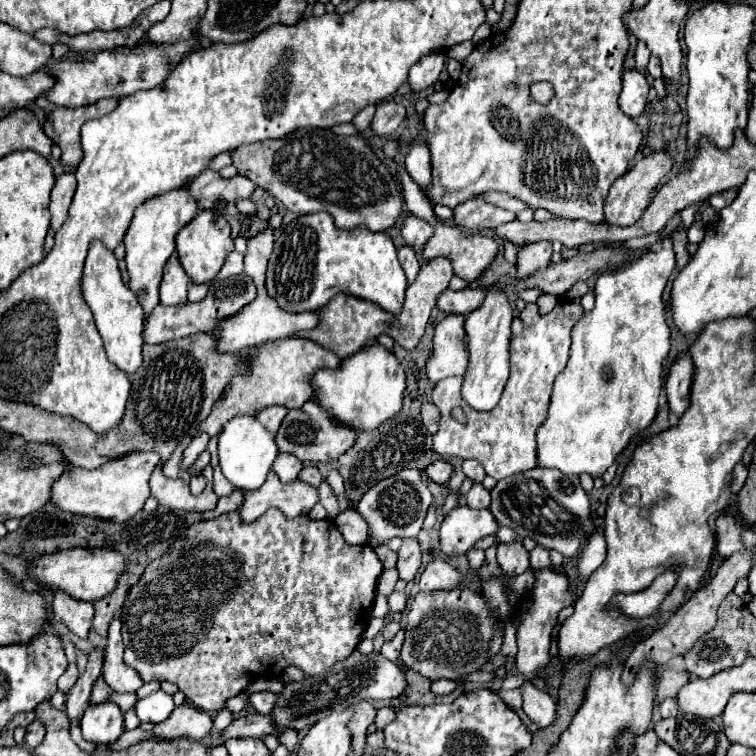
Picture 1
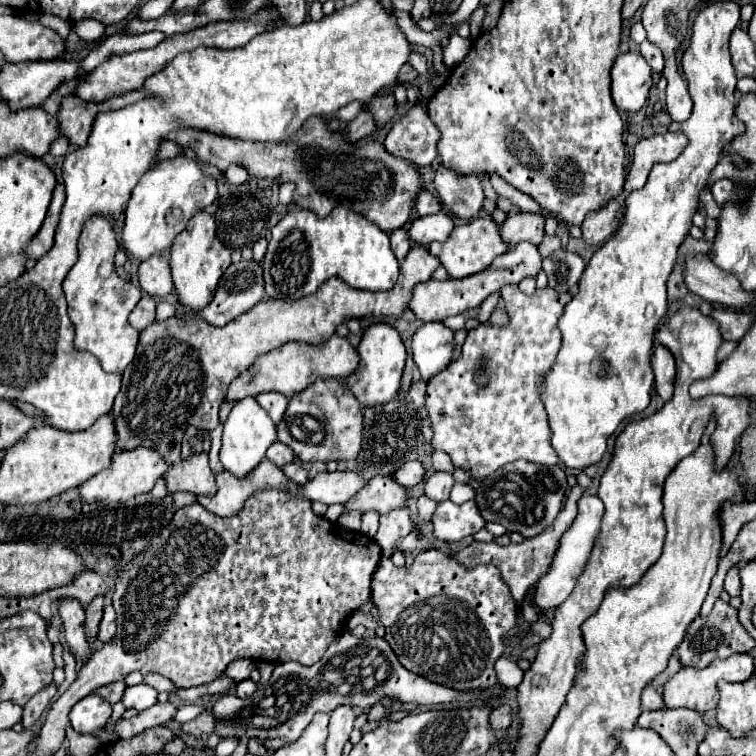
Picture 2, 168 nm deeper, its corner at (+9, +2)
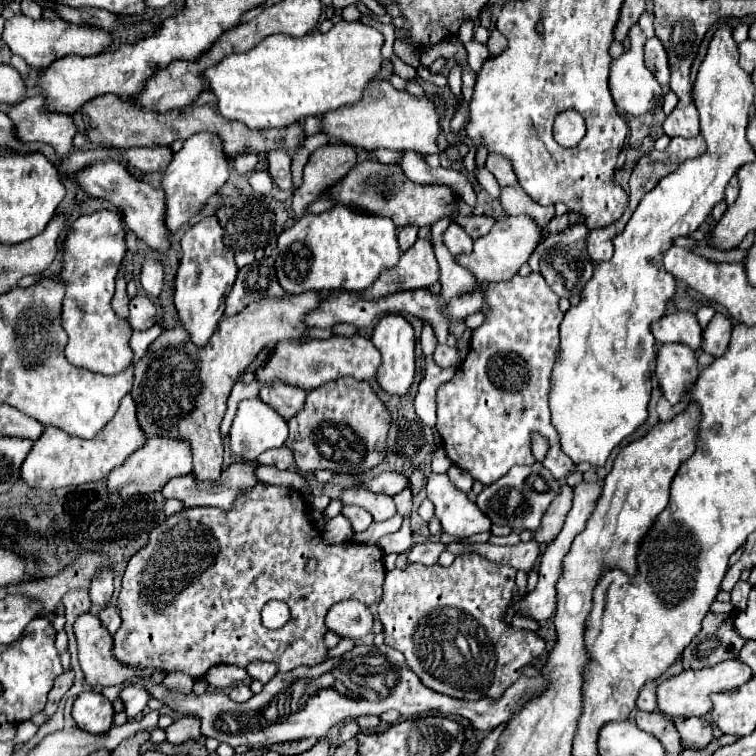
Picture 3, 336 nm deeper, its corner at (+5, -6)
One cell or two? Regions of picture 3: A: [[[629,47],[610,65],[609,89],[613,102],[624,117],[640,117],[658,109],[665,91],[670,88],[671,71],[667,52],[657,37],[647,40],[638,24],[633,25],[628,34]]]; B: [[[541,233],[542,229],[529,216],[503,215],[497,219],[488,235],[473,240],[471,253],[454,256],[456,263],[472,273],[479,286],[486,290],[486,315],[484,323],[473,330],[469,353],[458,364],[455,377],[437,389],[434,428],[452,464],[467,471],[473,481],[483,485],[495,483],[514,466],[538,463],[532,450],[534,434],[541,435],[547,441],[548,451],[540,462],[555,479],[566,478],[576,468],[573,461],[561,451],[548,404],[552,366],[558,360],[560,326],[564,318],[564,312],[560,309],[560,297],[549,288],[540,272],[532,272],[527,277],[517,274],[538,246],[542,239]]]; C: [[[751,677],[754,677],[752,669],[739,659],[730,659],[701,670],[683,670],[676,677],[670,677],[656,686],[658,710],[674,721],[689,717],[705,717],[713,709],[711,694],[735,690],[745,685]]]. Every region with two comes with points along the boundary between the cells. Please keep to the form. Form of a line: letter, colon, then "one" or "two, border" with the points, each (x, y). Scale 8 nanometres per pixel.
A: two, border (648, 40), (643, 47), (644, 65), (665, 90)
B: two, border (516, 274), (507, 280), (489, 282), (483, 287)
C: one

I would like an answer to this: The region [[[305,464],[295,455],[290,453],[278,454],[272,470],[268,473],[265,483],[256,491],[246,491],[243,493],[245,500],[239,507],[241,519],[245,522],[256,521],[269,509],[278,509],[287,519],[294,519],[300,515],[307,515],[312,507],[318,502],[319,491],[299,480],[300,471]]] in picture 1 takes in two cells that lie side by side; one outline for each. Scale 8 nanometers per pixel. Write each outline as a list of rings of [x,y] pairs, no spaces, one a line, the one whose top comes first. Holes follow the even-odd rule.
[[[290,453],[278,454],[272,470],[278,475],[281,483],[290,484],[293,481],[299,480],[300,471],[305,467],[305,464],[300,461],[295,455]]]
[[[274,470],[268,473],[265,483],[256,491],[243,493],[245,500],[239,507],[241,519],[256,521],[269,509],[278,509],[287,519],[307,515],[318,502],[318,488],[297,480],[290,484],[281,483]]]

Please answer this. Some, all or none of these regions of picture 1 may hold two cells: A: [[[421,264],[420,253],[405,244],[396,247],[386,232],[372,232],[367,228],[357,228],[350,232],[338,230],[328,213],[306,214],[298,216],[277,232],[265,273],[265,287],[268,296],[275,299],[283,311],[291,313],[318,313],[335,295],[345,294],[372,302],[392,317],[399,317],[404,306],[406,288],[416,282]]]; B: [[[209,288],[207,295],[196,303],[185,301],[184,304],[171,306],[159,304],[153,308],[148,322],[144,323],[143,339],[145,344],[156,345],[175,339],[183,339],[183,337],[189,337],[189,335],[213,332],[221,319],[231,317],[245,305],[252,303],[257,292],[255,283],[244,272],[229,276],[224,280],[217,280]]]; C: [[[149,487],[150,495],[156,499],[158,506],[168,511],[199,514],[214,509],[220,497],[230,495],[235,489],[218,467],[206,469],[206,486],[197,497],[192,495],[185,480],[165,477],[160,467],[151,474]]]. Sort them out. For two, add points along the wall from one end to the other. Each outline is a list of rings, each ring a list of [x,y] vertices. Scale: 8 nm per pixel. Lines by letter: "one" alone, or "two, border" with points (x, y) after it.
A: two, border (398, 247), (396, 249), (397, 260), (409, 285)
B: one
C: two, border (213, 468), (212, 490), (219, 497)

